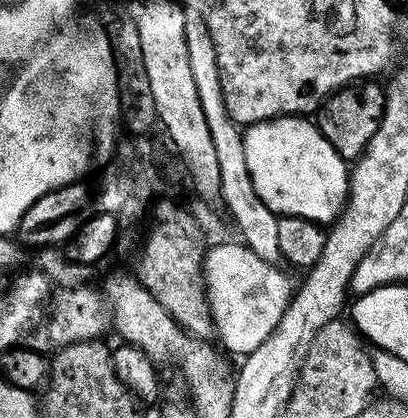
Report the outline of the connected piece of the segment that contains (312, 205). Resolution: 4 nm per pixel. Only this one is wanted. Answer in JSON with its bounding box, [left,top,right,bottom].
[242,115,350,225]

